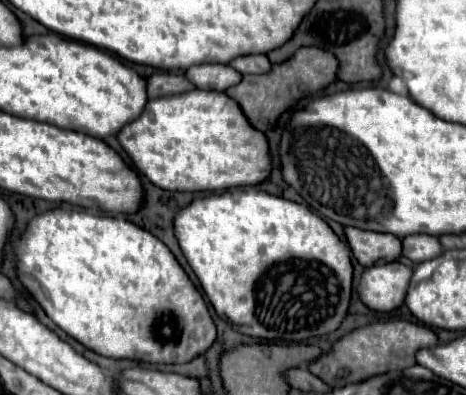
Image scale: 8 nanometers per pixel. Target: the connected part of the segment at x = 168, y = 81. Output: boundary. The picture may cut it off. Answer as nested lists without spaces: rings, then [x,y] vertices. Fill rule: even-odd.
[[[156,73],[148,79],[148,95],[152,99],[158,97],[168,97],[168,95],[178,95],[196,89],[184,75],[174,75],[174,73]]]

